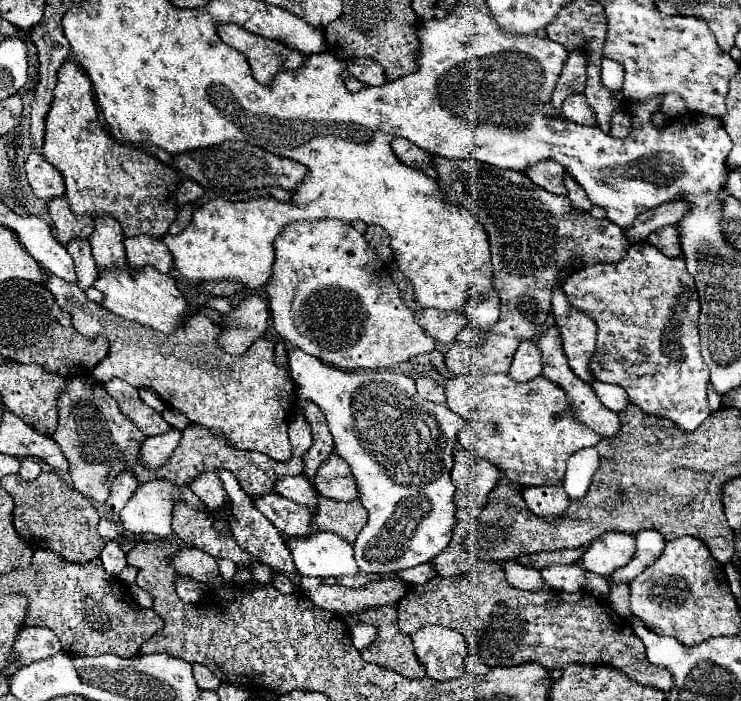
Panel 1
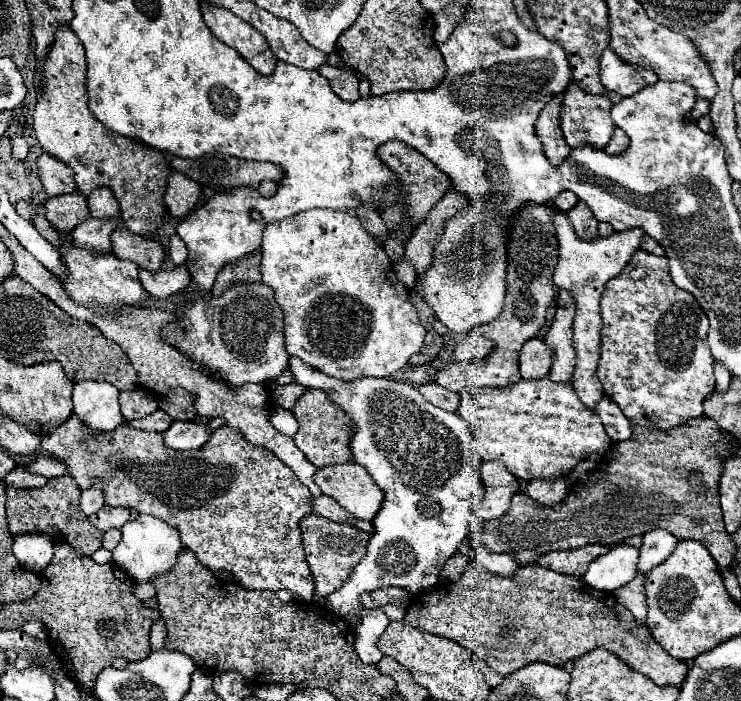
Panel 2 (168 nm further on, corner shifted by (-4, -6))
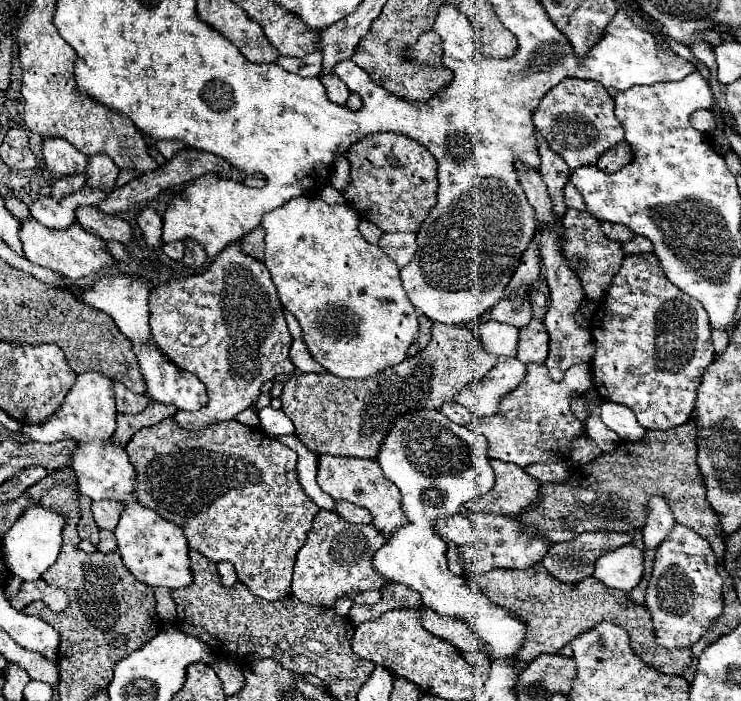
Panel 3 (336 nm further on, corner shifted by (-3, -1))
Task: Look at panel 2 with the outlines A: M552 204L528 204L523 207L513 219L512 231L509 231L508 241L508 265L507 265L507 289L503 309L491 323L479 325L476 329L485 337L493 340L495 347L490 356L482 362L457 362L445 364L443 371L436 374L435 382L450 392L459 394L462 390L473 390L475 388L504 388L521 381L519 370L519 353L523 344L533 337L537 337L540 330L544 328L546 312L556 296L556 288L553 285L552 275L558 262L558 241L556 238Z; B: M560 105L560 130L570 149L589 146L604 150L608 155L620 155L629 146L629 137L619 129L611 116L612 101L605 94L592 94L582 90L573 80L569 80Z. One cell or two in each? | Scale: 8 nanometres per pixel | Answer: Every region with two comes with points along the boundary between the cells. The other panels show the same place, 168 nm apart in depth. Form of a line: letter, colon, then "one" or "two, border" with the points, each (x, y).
A: one
B: two, border (616, 125), (610, 137), (604, 149)

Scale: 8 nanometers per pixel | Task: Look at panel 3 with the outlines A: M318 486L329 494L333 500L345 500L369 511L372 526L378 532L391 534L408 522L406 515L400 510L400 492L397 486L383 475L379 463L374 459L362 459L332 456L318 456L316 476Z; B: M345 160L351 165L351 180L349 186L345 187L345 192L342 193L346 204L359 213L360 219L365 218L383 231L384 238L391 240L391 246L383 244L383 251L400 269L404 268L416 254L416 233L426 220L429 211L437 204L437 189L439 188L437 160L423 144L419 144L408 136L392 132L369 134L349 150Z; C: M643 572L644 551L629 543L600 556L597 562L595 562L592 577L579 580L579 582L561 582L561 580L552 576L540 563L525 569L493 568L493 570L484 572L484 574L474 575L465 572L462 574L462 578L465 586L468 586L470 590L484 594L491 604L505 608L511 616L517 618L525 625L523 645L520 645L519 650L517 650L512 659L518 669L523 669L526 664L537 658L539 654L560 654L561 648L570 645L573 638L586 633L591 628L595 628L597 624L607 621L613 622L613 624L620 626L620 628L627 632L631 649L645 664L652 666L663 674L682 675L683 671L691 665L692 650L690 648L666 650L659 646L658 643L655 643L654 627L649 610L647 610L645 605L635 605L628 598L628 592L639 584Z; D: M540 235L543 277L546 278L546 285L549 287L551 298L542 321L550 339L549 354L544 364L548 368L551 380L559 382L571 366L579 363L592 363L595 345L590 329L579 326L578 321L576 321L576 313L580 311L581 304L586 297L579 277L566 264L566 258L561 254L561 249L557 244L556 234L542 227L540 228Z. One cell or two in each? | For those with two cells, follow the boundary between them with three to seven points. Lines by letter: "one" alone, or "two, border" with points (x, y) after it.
A: one
B: two, border (384, 233), (395, 231), (412, 231), (415, 233)
C: two, border (592, 577), (597, 578), (611, 588), (621, 589), (627, 593)
D: one

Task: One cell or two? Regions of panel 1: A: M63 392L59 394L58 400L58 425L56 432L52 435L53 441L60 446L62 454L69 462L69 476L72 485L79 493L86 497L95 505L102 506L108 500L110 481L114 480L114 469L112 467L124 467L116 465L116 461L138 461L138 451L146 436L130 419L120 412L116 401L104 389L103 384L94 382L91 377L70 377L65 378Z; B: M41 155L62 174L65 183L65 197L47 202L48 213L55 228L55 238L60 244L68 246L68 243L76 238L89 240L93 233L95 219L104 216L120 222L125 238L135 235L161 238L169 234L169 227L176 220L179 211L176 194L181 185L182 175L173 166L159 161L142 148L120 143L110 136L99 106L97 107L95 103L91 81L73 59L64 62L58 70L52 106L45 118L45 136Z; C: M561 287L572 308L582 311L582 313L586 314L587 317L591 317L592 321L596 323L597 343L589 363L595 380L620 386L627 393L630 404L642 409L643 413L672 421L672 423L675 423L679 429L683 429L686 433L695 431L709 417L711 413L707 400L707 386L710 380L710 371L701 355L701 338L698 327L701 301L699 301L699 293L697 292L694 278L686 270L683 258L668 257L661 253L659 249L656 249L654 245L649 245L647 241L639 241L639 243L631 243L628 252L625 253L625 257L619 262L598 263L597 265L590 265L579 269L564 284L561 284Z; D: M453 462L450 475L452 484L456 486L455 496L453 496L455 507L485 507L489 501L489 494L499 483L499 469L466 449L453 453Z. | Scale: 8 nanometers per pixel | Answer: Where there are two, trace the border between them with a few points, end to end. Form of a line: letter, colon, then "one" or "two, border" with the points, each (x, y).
A: one
B: two, border (65, 197), (67, 205), (76, 216), (87, 215), (94, 220)
C: one
D: one

